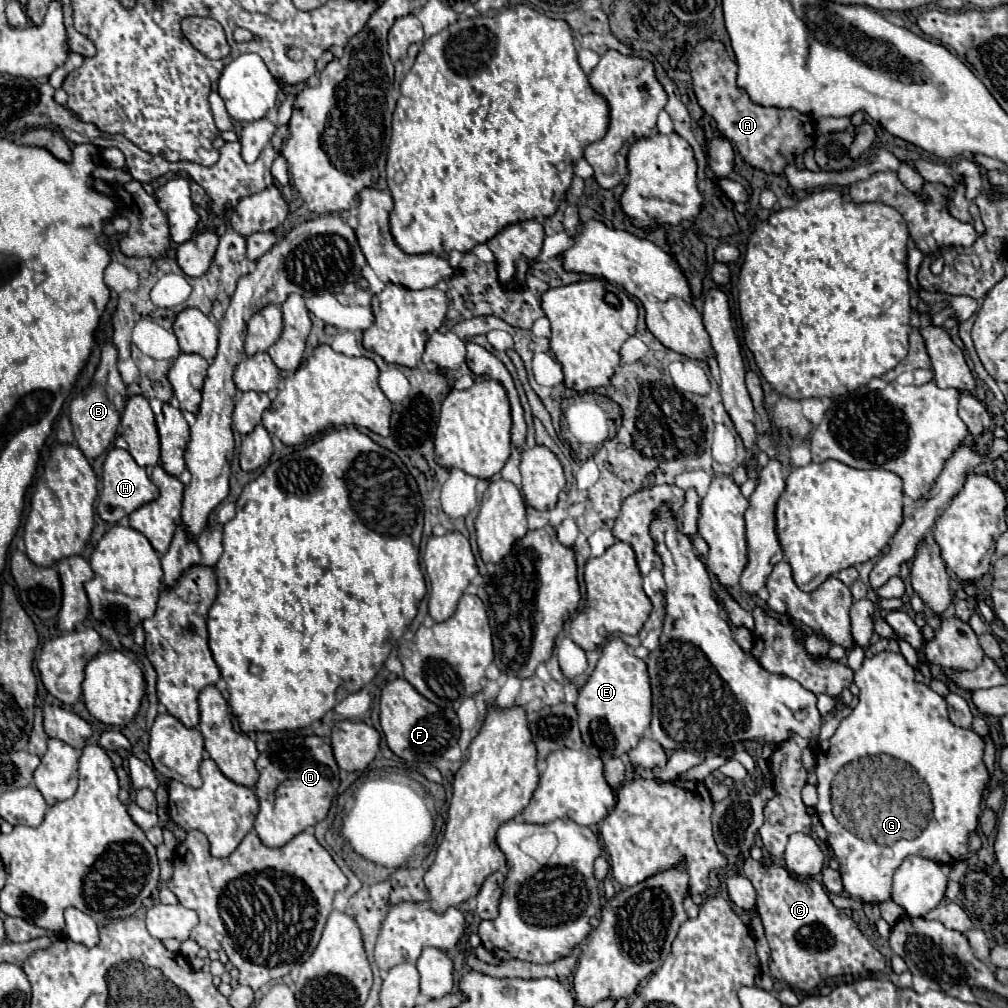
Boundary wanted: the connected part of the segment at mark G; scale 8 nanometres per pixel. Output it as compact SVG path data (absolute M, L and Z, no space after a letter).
M882 651L870 659L864 659L864 665L856 671L854 683L860 687L860 703L854 707L854 711L846 719L842 719L834 737L830 739L828 751L818 749L818 755L816 755L816 775L818 775L816 809L818 809L824 829L828 831L828 843L836 853L838 873L842 877L844 891L850 893L852 897L860 897L864 903L882 903L882 901L890 899L892 873L904 861L904 857L918 855L918 857L926 857L926 859L932 859L938 863L954 863L966 855L968 833L978 827L978 817L982 813L982 793L988 787L988 771L982 761L984 741L972 729L962 729L962 727L956 727L950 723L944 697L934 693L930 687L914 681L914 669L906 663L906 659L902 655Z

